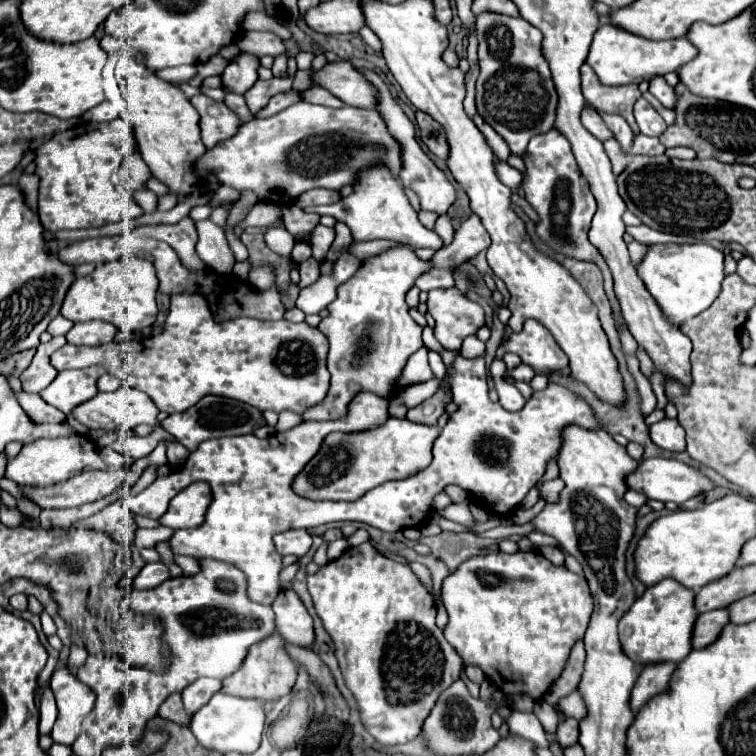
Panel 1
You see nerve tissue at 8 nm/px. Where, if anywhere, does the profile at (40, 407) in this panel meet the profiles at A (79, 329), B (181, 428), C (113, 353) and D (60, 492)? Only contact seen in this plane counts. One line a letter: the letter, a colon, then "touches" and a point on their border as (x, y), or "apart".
A: apart
B: apart
C: apart
D: apart

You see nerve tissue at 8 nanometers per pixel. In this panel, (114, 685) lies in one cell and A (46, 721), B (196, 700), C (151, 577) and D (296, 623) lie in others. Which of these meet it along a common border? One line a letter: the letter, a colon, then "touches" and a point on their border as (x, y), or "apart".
A: apart
B: touches (200, 678)
C: touches (154, 586)
D: touches (274, 617)

